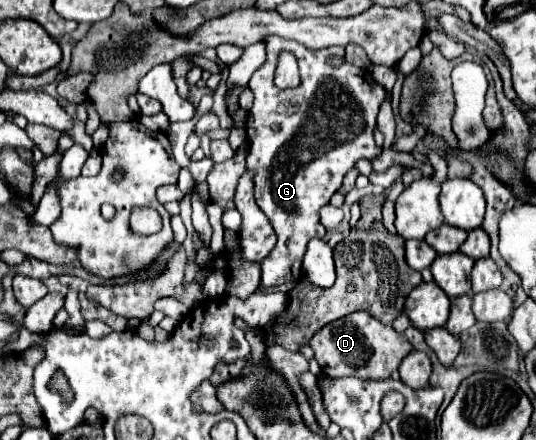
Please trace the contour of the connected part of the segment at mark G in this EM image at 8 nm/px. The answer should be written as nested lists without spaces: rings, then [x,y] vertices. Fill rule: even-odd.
[[[266,36],[264,44],[266,60],[248,84],[254,90],[254,106],[246,122],[250,144],[246,168],[254,172],[256,204],[268,216],[270,224],[274,224],[278,242],[261,262],[260,289],[300,280],[306,242],[310,238],[324,238],[326,232],[320,224],[320,208],[330,202],[358,160],[380,156],[380,148],[374,142],[374,128],[380,106],[388,98],[388,92],[374,82],[370,70],[350,62],[342,62],[340,66],[328,64],[330,56],[344,60],[342,46],[308,50],[280,36]],[[282,50],[292,52],[300,66],[300,86],[290,90],[278,90],[272,82],[274,58]]]

